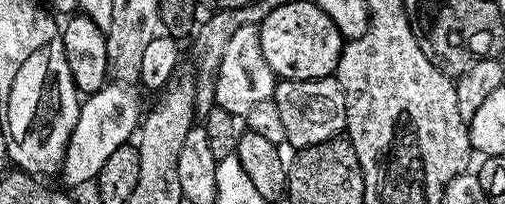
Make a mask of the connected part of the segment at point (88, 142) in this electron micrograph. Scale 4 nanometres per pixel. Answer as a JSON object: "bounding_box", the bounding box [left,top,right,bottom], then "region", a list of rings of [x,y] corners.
{"bounding_box":[60,81,144,186],"region":[[[117,81],[107,82],[94,94],[87,94],[78,109],[78,120],[74,126],[72,137],[66,146],[66,155],[62,159],[60,179],[72,186],[81,183],[93,184],[98,178],[100,169],[104,169],[104,161],[116,153],[116,149],[127,146],[140,126],[144,115],[144,106],[138,100],[135,88]]]}

